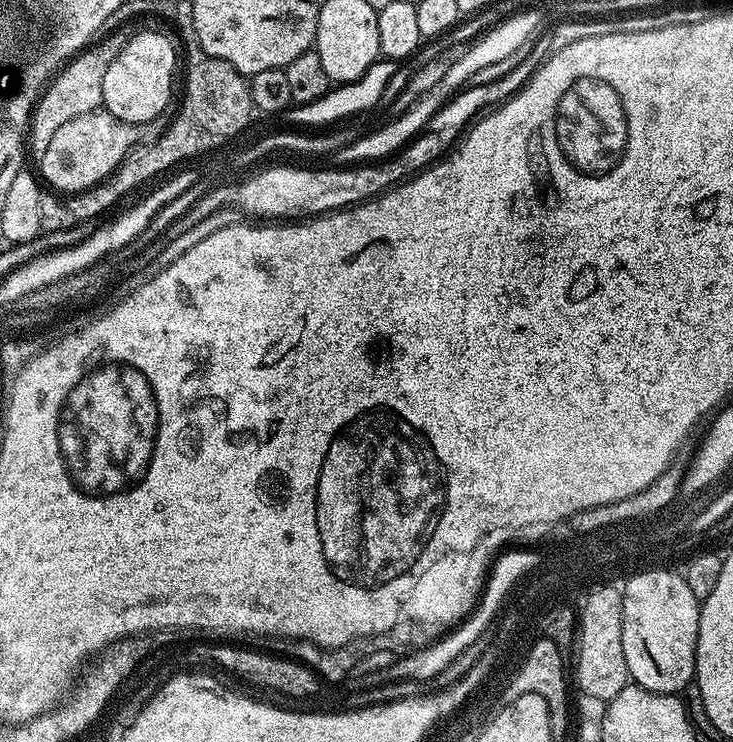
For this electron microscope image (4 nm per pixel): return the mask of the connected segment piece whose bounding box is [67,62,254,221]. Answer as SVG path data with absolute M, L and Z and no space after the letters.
M230 62L212 64L212 88L192 88L192 92L182 92L181 101L180 109L175 109L172 125L168 127L166 134L162 134L162 138L158 138L153 144L143 144L130 150L130 154L126 154L124 161L105 180L67 197L68 212L74 219L99 221L99 216L103 212L111 213L123 196L130 195L135 188L143 189L161 174L183 165L182 156L188 157L189 153L197 152L202 146L211 145L229 136L229 133L236 132L254 111L249 81L238 70L234 70Z

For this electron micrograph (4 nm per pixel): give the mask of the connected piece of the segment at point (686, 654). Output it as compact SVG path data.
M653 574L634 581L622 607L622 654L626 654L628 675L639 687L651 692L679 693L696 675L696 643L701 601L694 602L683 582L674 576Z

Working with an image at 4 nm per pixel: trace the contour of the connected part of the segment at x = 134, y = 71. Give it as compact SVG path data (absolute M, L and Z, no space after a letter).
M163 31L142 33L122 46L122 54L114 58L102 81L103 107L114 118L131 124L150 122L158 114L169 111L172 100L172 75L176 72L176 48Z

